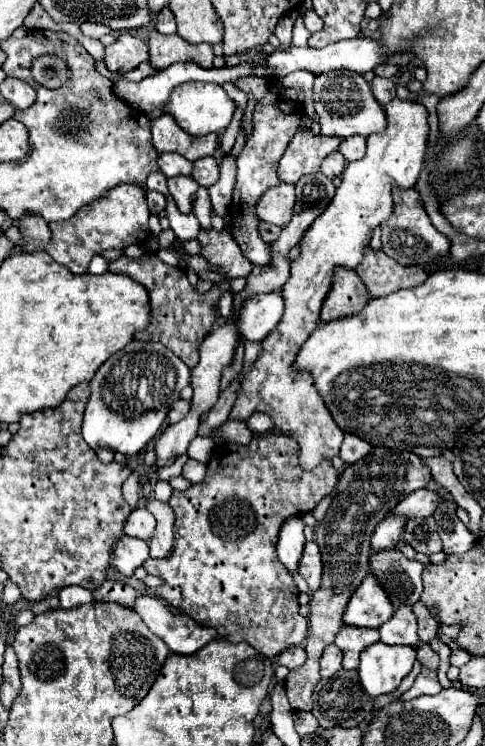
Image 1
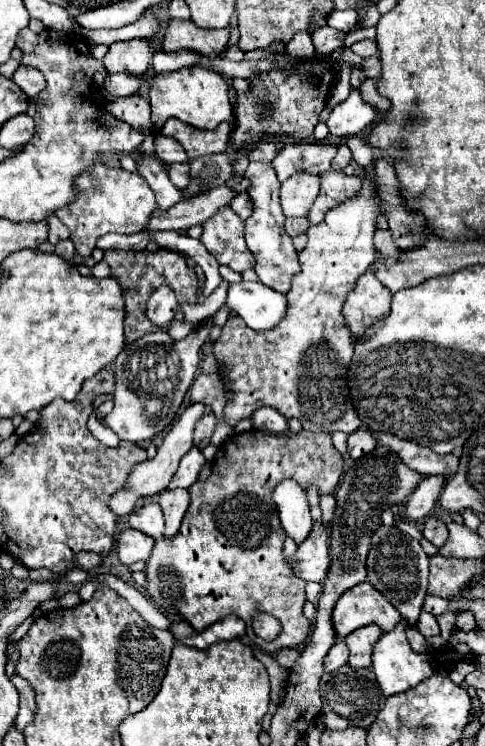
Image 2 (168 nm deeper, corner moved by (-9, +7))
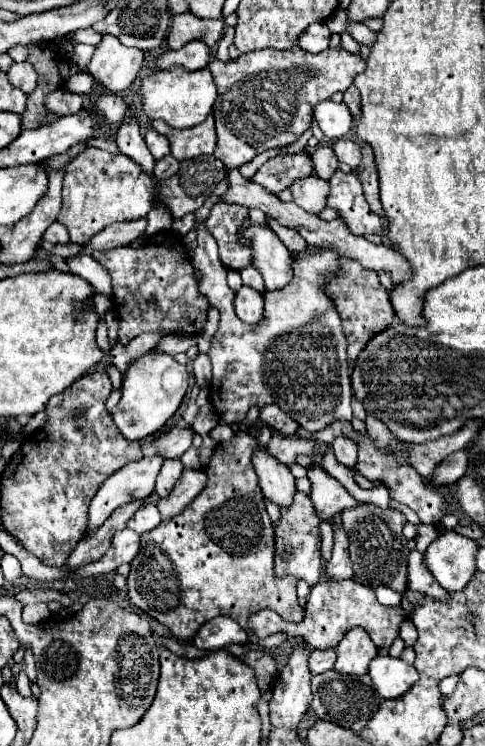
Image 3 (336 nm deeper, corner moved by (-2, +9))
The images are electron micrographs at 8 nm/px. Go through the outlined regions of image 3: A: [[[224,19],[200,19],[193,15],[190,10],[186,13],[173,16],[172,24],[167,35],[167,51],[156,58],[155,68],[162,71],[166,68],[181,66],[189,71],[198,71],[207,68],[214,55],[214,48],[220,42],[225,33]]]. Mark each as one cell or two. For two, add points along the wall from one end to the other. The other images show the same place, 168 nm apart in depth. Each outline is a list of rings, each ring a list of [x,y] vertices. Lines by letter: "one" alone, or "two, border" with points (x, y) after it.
A: two, border (168, 49), (180, 48), (186, 42), (194, 39), (203, 40), (213, 49)

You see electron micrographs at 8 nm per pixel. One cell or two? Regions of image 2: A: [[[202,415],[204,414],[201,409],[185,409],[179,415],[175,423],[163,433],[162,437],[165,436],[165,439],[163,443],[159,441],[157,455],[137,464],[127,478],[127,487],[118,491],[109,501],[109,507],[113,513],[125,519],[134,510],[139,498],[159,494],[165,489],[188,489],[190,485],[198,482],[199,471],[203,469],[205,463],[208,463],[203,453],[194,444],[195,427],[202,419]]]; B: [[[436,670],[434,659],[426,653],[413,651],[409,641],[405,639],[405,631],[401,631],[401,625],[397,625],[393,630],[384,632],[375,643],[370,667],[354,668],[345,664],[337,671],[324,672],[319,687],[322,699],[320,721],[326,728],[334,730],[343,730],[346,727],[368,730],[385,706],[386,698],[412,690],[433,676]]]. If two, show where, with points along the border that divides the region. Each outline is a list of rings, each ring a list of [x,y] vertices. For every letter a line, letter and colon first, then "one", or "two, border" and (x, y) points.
A: two, border (194, 446), (180, 459), (175, 472), (168, 482), (168, 488)
B: two, border (371, 667), (377, 686), (386, 697)

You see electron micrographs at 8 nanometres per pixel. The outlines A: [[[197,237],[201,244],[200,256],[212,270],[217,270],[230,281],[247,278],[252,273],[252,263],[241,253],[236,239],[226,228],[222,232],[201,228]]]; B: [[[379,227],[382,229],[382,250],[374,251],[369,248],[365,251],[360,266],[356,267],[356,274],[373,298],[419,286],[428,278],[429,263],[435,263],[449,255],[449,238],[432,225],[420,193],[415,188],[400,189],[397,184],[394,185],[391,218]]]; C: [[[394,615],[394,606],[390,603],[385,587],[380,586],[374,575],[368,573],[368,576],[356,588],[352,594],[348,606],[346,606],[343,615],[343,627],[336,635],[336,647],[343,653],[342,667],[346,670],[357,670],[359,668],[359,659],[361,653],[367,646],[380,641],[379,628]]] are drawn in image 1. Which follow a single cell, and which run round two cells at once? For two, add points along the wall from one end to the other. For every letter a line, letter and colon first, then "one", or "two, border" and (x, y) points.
A: one
B: two, border (381, 251), (384, 251), (404, 265), (416, 264), (426, 267)
C: two, border (343, 626), (352, 625), (355, 627), (373, 627), (378, 629)

